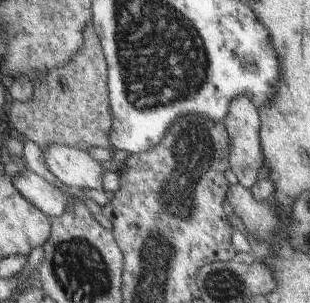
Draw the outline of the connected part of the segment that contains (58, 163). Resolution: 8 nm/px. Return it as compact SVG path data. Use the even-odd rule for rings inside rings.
M61 145L45 147L43 151L45 168L60 184L73 189L101 190L101 175L105 169L99 161L95 161L83 151Z

